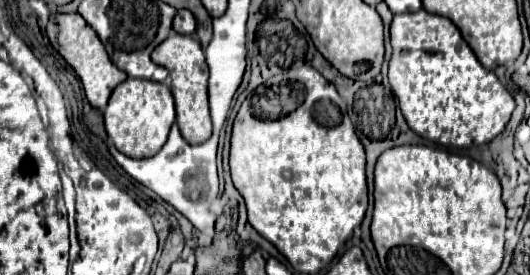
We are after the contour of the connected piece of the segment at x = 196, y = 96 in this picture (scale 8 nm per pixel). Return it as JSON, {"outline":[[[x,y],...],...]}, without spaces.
{"outline":[[[170,33],[166,41],[162,41],[152,51],[152,61],[170,71],[170,89],[175,101],[176,123],[180,127],[182,137],[188,143],[204,143],[212,133],[212,121],[208,111],[208,67],[204,61],[204,51],[200,41],[192,35]]]}

